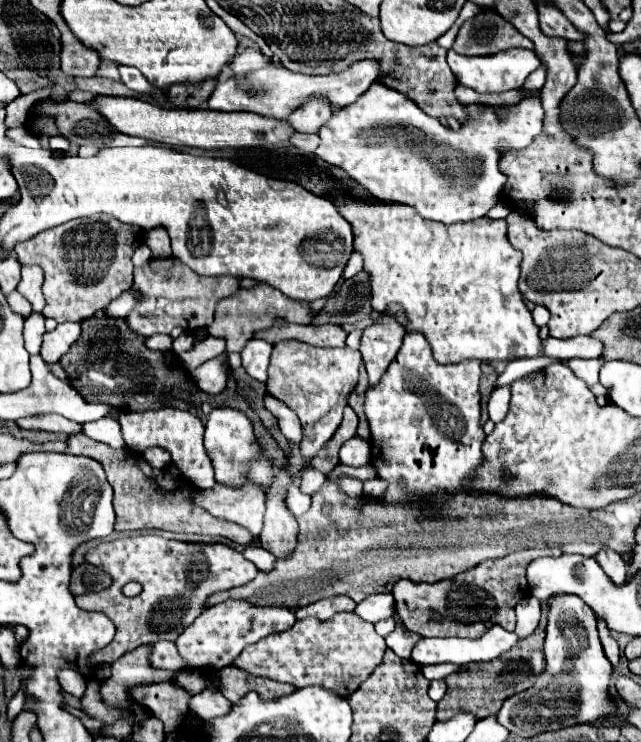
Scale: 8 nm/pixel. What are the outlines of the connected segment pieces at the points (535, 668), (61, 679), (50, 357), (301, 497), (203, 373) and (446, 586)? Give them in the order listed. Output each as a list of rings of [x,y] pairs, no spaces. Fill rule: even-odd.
[[[548,600],[542,602],[542,620],[536,628],[536,632],[528,638],[518,640],[516,646],[512,646],[508,652],[504,652],[504,656],[498,656],[492,662],[476,662],[470,666],[464,666],[462,672],[452,674],[446,678],[448,684],[448,692],[444,694],[444,698],[438,702],[438,720],[450,720],[454,716],[454,712],[472,712],[478,720],[496,714],[502,706],[502,702],[518,692],[524,692],[530,688],[530,682],[544,670],[544,628],[546,628],[546,614],[548,614]]]
[[[62,669],[58,672],[58,682],[62,689],[77,697],[81,698],[87,687],[87,680],[78,672],[71,669]]]
[[[62,322],[52,332],[44,332],[40,356],[46,364],[56,364],[80,336],[78,322]]]
[[[290,482],[286,486],[286,498],[284,500],[286,500],[288,510],[294,516],[300,516],[300,514],[304,514],[310,508],[310,496],[302,494],[302,490],[298,488],[298,484],[294,484],[294,482]]]
[[[226,354],[214,358],[214,360],[208,360],[206,364],[198,366],[194,372],[192,372],[192,378],[196,382],[196,386],[204,392],[204,394],[220,394],[224,392],[226,388],[226,374],[224,374],[224,358]]]
[[[556,548],[542,550],[520,550],[504,558],[484,560],[472,570],[462,572],[460,576],[440,580],[436,584],[412,584],[410,580],[400,580],[394,588],[396,612],[406,626],[406,630],[416,632],[420,636],[430,638],[470,638],[476,640],[492,626],[502,626],[506,630],[514,630],[516,616],[514,606],[530,594],[526,582],[526,566],[540,556],[560,556],[562,552]],[[432,612],[438,612],[440,618],[434,618]]]

